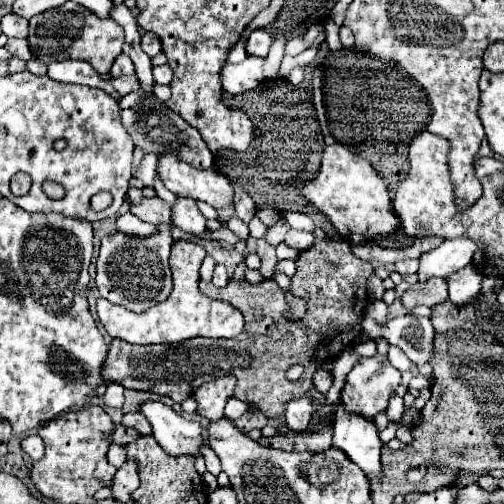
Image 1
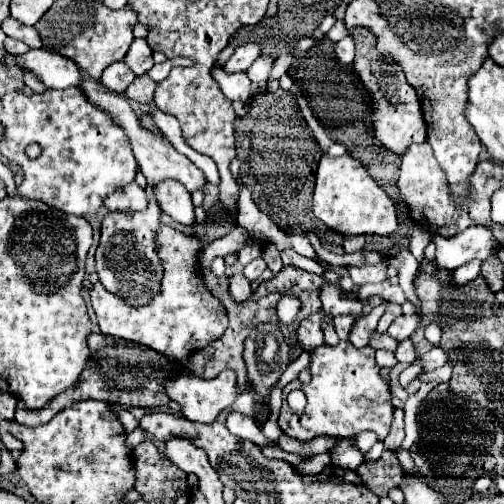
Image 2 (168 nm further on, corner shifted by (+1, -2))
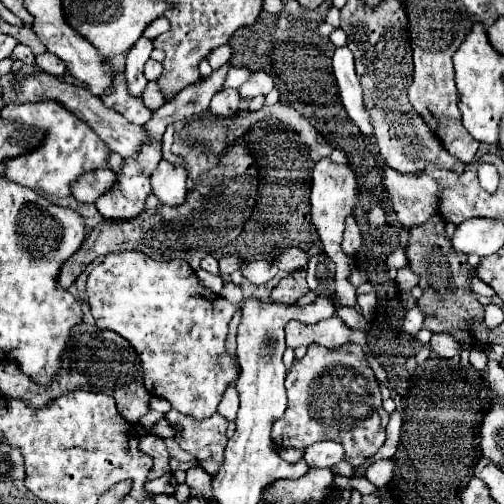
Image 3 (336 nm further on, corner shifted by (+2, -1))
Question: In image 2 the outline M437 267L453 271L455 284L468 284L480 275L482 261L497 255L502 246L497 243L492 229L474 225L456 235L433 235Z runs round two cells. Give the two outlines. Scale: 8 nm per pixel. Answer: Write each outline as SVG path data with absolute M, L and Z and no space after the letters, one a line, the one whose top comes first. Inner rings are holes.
M474 225L447 237L433 235L433 242L436 246L435 264L448 271L460 268L469 260L491 258L502 247L497 243L492 229L483 225Z
M477 259L469 260L466 264L460 266L460 268L453 270L453 282L460 285L472 282L472 280L480 275L481 266L482 261Z

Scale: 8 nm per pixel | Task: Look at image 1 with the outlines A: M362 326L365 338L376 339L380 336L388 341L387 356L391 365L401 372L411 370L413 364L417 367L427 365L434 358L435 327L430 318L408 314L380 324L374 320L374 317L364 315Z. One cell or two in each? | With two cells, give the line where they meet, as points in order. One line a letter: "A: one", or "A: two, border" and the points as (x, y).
A: two, border (389, 345), (396, 345), (414, 363)

